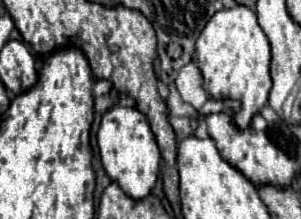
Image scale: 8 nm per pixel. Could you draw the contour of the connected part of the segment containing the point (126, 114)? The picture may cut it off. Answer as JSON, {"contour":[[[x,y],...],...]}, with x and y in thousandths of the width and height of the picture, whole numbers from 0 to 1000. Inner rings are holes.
{"contour":[[[365,493],[339,530],[326,594],[326,685],[339,758],[372,831],[385,831],[405,877],[445,913],[472,913],[505,886],[532,776],[532,685],[518,667],[512,612],[485,557],[485,530],[452,493]]]}

